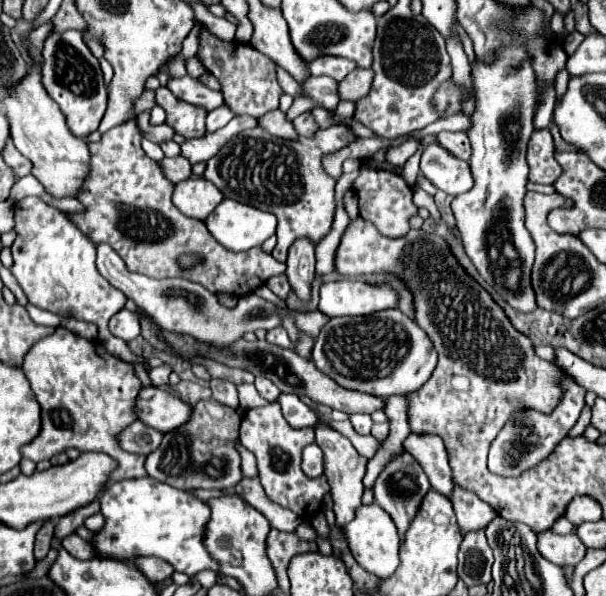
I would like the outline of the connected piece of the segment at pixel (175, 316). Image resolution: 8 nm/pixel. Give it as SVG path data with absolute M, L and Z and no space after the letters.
M107 244L97 246L97 268L111 286L121 290L129 300L133 300L137 306L141 306L141 310L145 310L149 316L153 316L153 320L165 332L171 332L177 336L191 336L197 342L215 346L217 350L223 350L223 348L231 346L233 342L241 340L245 332L255 332L259 328L271 330L273 326L281 326L281 320L277 316L275 308L271 306L271 302L267 302L255 294L241 296L235 308L225 308L223 304L219 304L219 300L215 298L213 292L209 292L205 286L191 282L187 278L153 280L143 274L129 272L125 268L125 262Z

